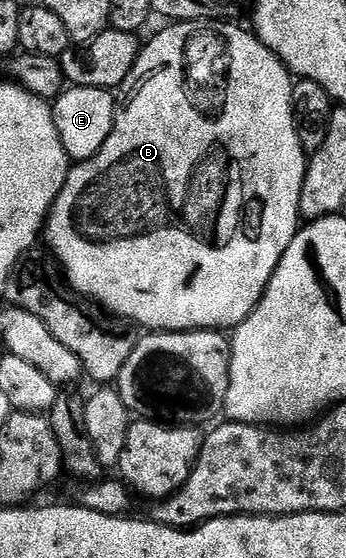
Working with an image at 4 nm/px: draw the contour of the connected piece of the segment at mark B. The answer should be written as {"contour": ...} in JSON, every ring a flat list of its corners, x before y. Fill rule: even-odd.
{"contour":[[176,22,165,26,165,29,154,38,150,44,146,43,141,50,141,57,137,59,137,64,131,70,131,74,121,83,119,89,119,107,116,109,116,116,113,122,113,129,97,154,91,159,81,163,74,163,70,167,65,185,60,194,57,195,57,201,53,203,53,208,47,217,47,236,49,232,49,248,53,251,55,259,61,263,61,268,65,271,65,276,69,279,69,284,84,299,89,302,96,302,106,313,114,312,117,316,122,316,125,320,134,320,141,330,152,330,156,332,196,332,198,330,233,330,238,324,242,324,249,315,257,309,257,303,261,300,261,295,265,292,265,287,271,282,287,246,297,237,299,221,302,219,299,198,303,190,305,181,305,170,307,167,307,153,303,145,299,142,297,133,297,118,293,110,293,86,294,77,291,75,284,62,279,59,263,42,258,40,252,31,244,32,241,28,236,28,233,24,226,22,198,22,196,24,179,24]]}

